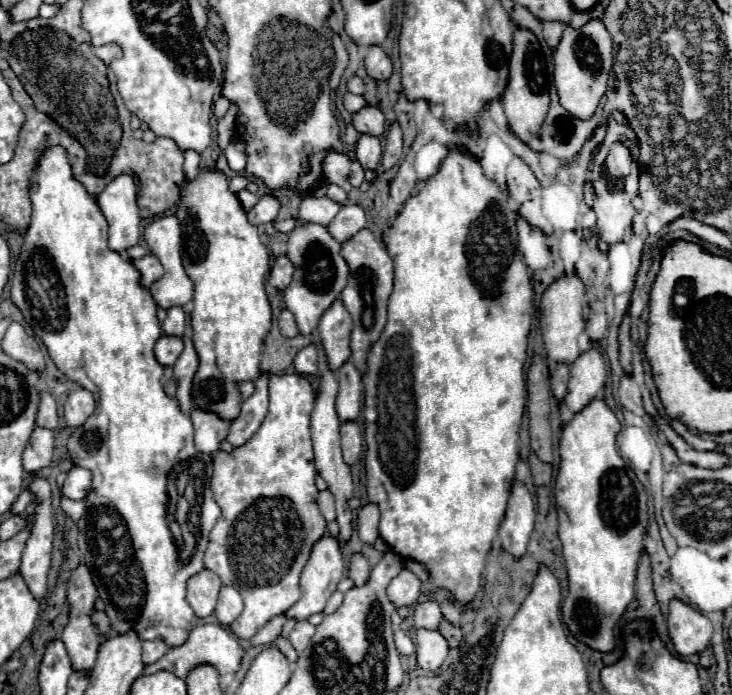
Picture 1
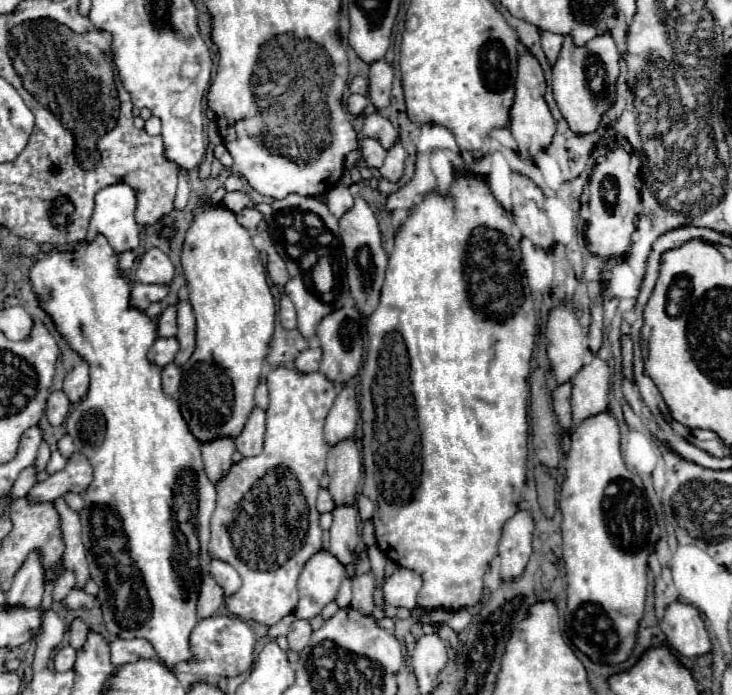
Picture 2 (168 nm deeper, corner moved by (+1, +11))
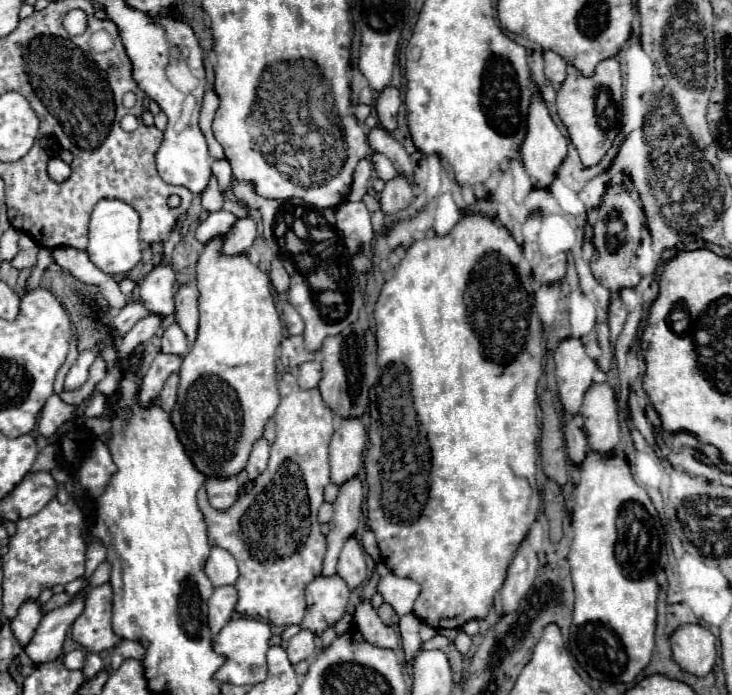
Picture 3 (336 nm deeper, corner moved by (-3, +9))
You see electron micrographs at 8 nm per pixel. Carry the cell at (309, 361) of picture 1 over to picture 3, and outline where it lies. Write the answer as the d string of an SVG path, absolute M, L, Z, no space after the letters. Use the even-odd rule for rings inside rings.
M308 361L300 365L300 375L298 375L298 385L300 389L308 391L314 389L322 379L322 365L318 361Z

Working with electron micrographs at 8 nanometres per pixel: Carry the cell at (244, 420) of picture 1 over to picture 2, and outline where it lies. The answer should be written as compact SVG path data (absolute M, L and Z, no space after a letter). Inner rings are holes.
M254 407L254 409L252 409L252 413L248 415L248 421L246 421L246 425L244 425L242 433L234 437L236 449L238 449L244 457L250 457L250 455L254 455L254 453L260 453L260 451L262 451L264 419L266 419L264 409Z

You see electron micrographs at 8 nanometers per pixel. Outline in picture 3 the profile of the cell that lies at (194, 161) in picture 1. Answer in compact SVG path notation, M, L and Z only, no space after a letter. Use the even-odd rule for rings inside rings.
M179 225L173 228L166 243L164 243L163 261L152 273L148 273L140 285L140 299L148 311L168 317L174 315L174 291L176 277L170 267L172 252L180 241Z

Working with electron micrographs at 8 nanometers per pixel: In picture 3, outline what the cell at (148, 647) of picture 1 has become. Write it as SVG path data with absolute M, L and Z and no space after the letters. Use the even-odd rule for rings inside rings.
M122 639L114 651L112 651L112 661L110 661L110 667L112 669L118 669L122 665L122 661L126 659L142 659L144 657L144 647L138 643L138 641L128 641L128 639Z

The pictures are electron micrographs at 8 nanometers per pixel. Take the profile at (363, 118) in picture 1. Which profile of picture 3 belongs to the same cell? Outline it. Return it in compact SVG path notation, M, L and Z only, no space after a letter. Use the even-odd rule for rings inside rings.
M376 127L376 129L370 131L368 141L370 141L370 147L374 151L386 155L394 163L394 167L400 175L404 175L410 183L414 183L414 169L412 169L408 153L404 151L404 147L388 131L384 131L382 127Z

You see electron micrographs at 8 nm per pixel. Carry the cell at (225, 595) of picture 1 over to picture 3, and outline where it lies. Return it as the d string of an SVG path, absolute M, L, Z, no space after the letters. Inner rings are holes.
M212 547L210 559L206 561L206 575L214 587L234 585L238 579L238 565L234 563L234 557L226 549Z

